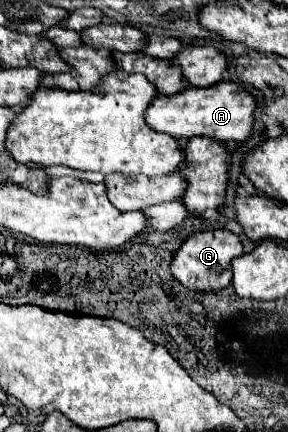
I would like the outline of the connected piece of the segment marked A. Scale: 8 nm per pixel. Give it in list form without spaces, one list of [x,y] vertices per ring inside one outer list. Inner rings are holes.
[[[219,81],[211,87],[187,87],[177,95],[157,95],[153,107],[147,111],[147,123],[161,133],[173,135],[177,139],[191,139],[191,137],[213,137],[219,141],[245,141],[253,135],[253,113],[257,109],[255,97],[237,81]]]

